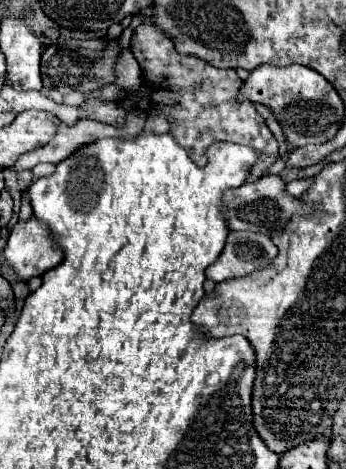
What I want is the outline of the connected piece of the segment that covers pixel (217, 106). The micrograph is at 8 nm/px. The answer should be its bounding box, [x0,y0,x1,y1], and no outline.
[79,24,279,182]

